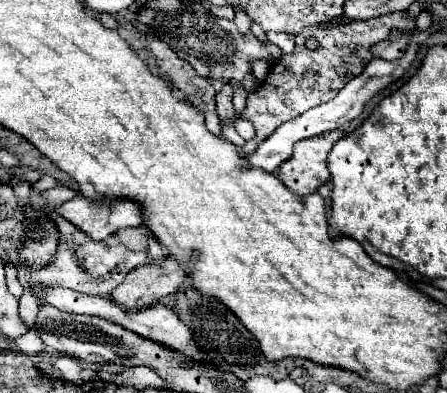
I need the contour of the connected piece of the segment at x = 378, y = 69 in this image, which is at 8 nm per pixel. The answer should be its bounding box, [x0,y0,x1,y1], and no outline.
[246,42,420,174]

